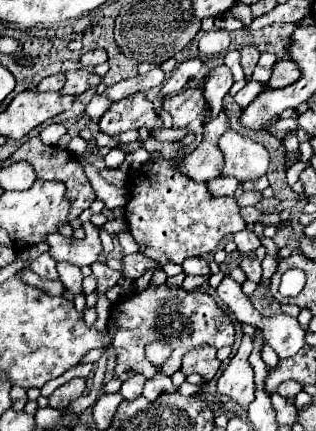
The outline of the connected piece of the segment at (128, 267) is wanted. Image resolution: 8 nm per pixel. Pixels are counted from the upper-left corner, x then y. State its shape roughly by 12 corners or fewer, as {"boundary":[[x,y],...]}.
{"boundary":[[141,253],[123,255],[123,277],[139,279],[157,263]]}

